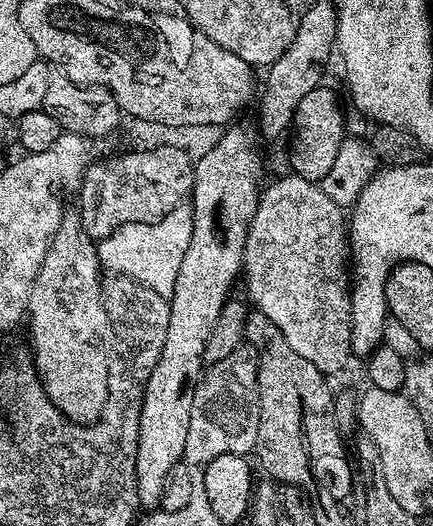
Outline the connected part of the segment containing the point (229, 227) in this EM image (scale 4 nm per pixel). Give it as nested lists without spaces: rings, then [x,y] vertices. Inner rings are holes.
[[[230,125],[221,132],[222,136],[203,153],[197,156],[194,163],[194,190],[192,192],[192,200],[194,199],[194,207],[192,206],[192,241],[188,241],[188,249],[184,252],[184,261],[180,261],[180,273],[176,273],[176,285],[174,292],[169,295],[170,312],[168,313],[168,333],[164,341],[164,349],[160,349],[160,361],[156,361],[156,369],[152,369],[152,377],[148,377],[148,385],[146,392],[142,398],[142,402],[138,409],[138,449],[136,463],[136,489],[138,490],[138,502],[143,508],[154,509],[162,502],[162,494],[164,493],[164,485],[168,481],[168,477],[172,473],[172,469],[177,463],[183,462],[186,453],[186,442],[188,441],[188,421],[192,421],[192,397],[194,396],[194,386],[204,370],[204,345],[208,341],[208,337],[212,333],[212,329],[216,325],[216,317],[220,317],[220,309],[224,309],[226,300],[231,298],[232,291],[230,286],[234,283],[234,278],[239,278],[242,271],[242,258],[244,257],[244,249],[246,248],[246,238],[248,237],[248,229],[252,217],[258,208],[258,200],[260,198],[260,186],[258,187],[258,178],[262,175],[262,159],[258,156],[259,140],[249,135],[242,127],[234,127]]]

